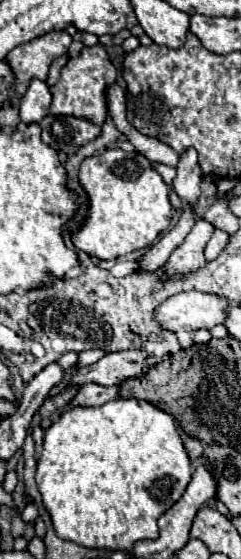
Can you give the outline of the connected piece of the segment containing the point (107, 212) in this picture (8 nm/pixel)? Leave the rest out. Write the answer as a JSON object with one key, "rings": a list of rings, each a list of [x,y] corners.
{"rings":[[[111,148],[103,154],[85,158],[79,170],[79,182],[89,194],[91,204],[85,226],[73,234],[73,244],[89,256],[115,260],[133,250],[147,248],[169,228],[173,216],[169,186],[143,154]]]}

